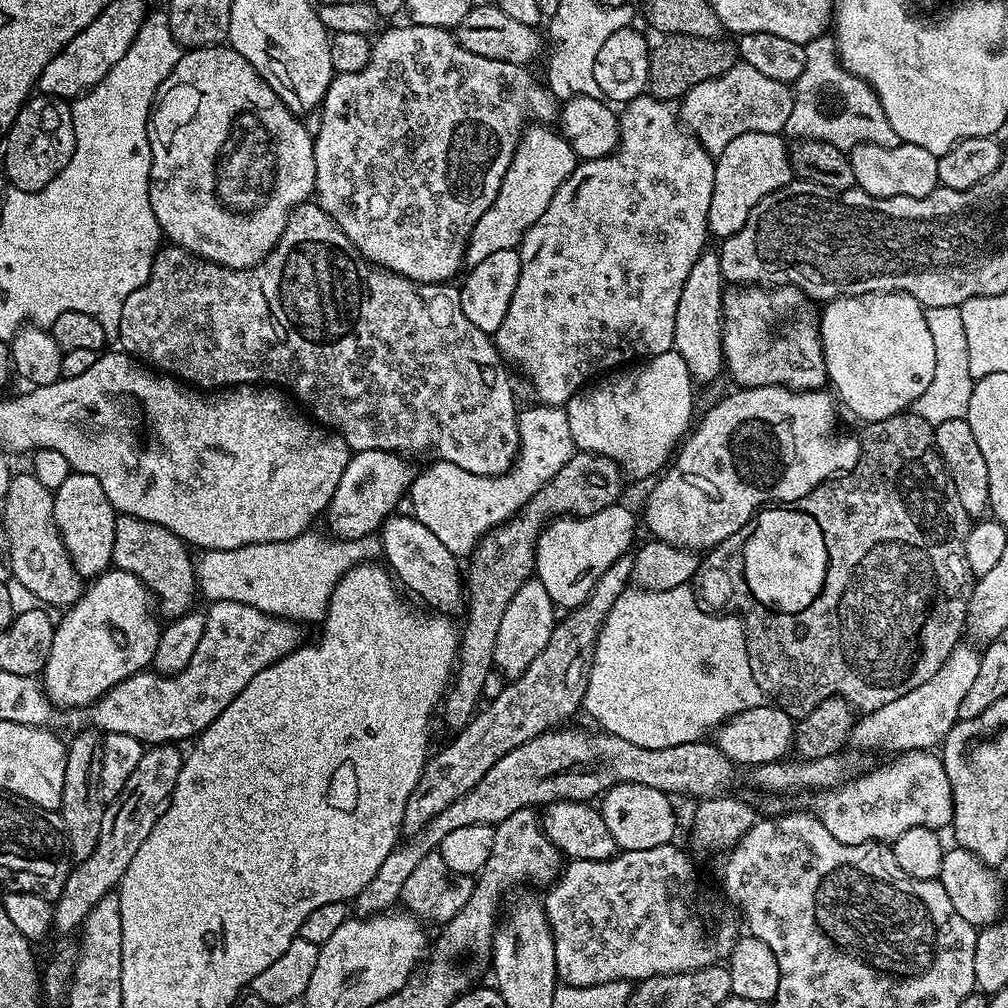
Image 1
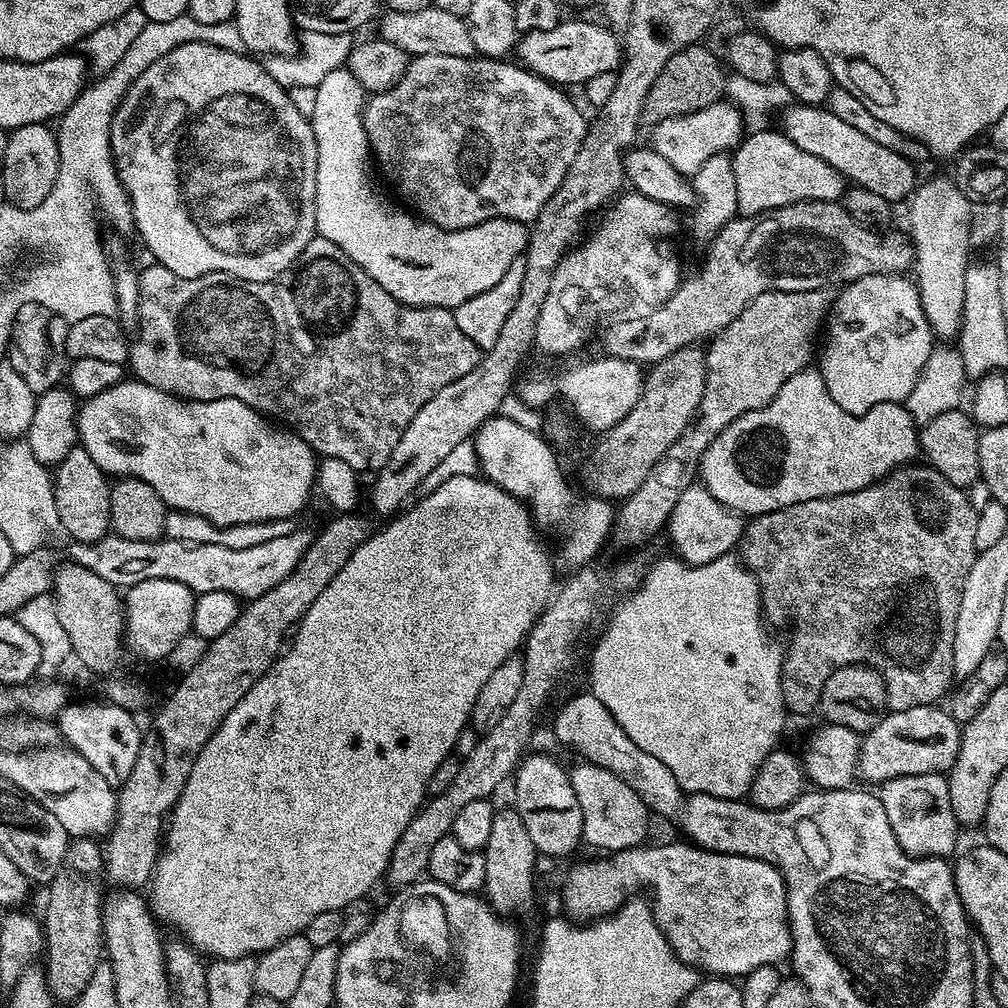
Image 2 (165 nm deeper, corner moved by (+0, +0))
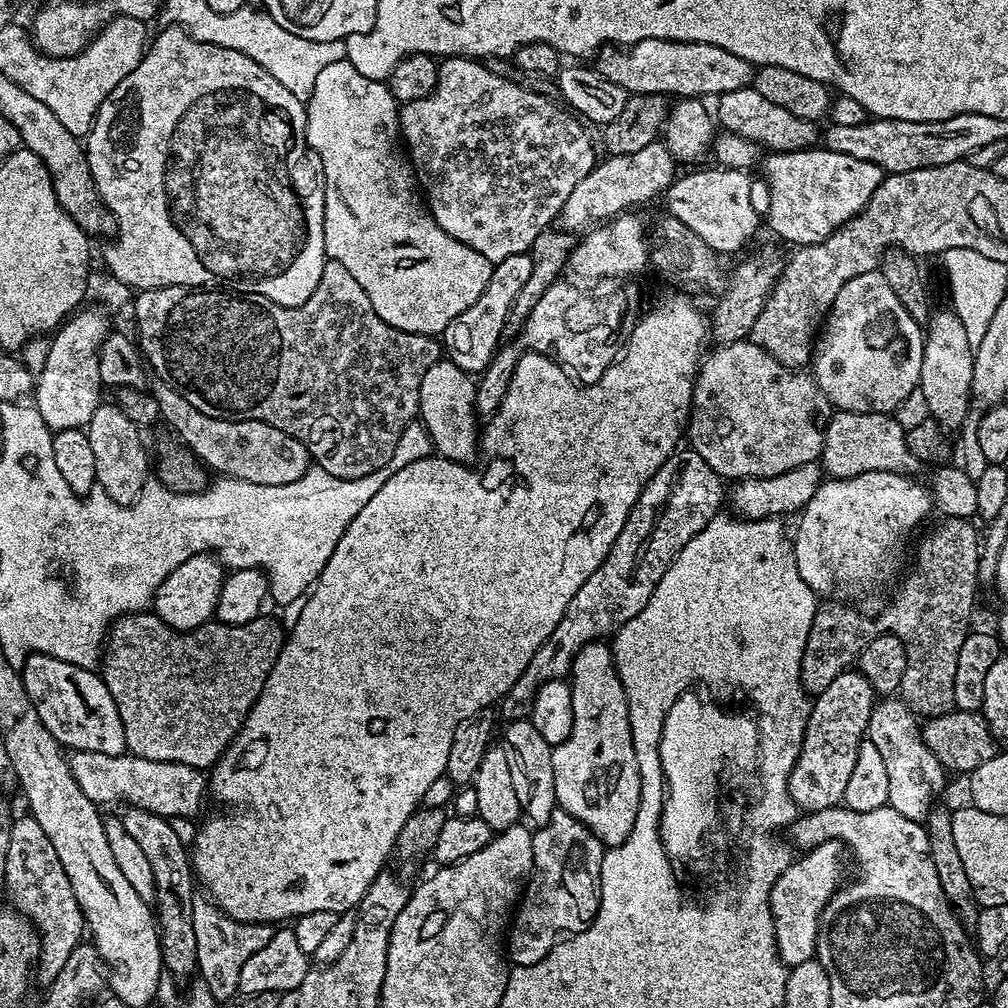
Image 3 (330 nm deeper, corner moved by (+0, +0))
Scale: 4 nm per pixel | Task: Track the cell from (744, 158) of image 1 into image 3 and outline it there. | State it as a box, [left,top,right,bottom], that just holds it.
[762,146,885,246]

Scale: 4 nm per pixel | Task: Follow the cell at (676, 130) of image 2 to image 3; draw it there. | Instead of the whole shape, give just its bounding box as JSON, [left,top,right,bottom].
[558,142,674,234]

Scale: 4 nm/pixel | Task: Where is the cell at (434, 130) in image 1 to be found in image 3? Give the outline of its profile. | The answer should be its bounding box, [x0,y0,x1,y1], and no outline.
[400,56,598,262]

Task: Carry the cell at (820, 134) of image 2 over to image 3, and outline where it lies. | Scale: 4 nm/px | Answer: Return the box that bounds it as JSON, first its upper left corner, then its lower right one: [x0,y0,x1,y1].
[716,86,818,152]

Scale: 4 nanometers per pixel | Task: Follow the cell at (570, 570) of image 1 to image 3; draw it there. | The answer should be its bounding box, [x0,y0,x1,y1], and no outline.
[419,358,478,462]

